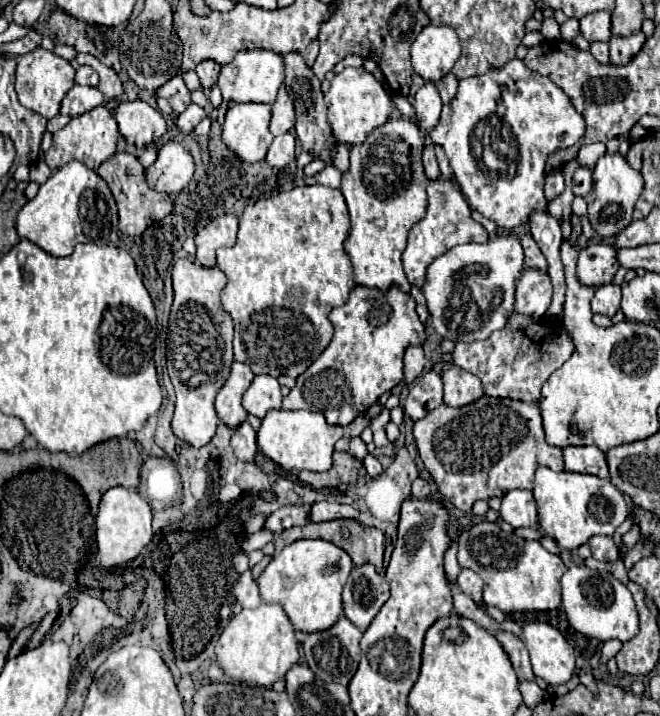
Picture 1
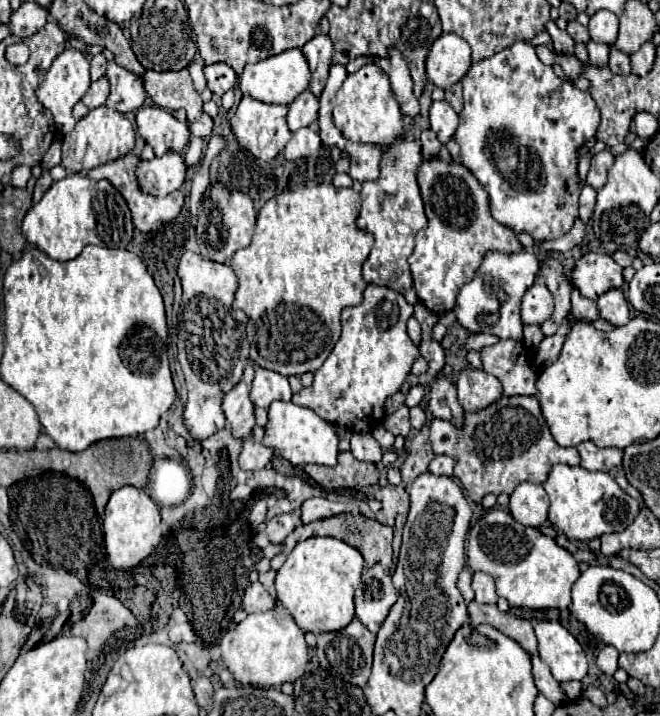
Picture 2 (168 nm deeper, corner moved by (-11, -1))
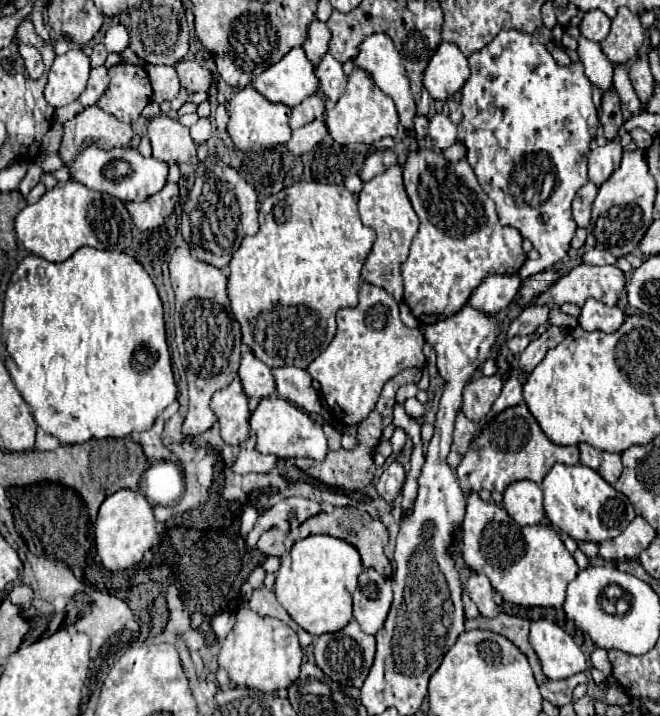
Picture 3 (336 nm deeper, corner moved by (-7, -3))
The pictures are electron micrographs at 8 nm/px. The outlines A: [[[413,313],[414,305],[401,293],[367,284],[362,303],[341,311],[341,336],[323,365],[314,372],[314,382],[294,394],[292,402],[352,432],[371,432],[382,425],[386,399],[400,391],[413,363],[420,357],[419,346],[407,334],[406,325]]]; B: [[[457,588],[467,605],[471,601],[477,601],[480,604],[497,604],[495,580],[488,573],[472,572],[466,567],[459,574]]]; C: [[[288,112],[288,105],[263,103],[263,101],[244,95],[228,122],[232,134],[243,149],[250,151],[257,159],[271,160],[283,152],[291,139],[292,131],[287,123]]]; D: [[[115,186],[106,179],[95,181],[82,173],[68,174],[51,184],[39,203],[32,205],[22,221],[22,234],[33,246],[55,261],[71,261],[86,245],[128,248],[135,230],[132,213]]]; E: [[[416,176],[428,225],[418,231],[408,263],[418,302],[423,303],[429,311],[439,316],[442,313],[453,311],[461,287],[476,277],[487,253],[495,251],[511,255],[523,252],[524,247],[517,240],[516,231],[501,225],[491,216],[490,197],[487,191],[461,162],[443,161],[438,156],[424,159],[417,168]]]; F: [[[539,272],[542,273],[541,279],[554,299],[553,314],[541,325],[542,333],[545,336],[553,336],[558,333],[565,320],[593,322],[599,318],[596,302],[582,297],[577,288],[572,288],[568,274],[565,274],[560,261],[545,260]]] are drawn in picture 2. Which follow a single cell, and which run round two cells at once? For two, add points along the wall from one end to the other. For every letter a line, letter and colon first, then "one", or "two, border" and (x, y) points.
A: one
B: two, border (472, 572), (471, 588), (474, 600)
C: one
D: one
E: one
F: two, border (572, 288), (569, 296), (570, 318)

